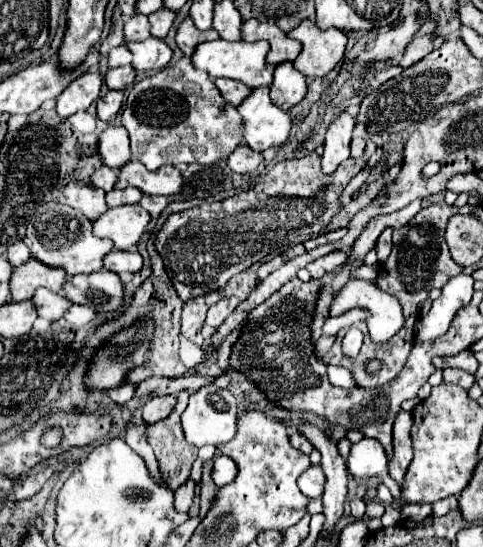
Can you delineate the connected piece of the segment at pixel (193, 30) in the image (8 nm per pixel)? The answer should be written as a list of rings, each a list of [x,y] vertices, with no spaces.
[[[189,17],[179,25],[179,31],[177,31],[177,37],[175,37],[179,49],[181,49],[185,55],[189,55],[189,57],[193,55],[193,51],[195,51],[195,47],[197,47],[199,43],[215,41],[215,39],[219,39],[219,33],[217,33],[215,29],[211,29],[211,31],[199,31]]]

